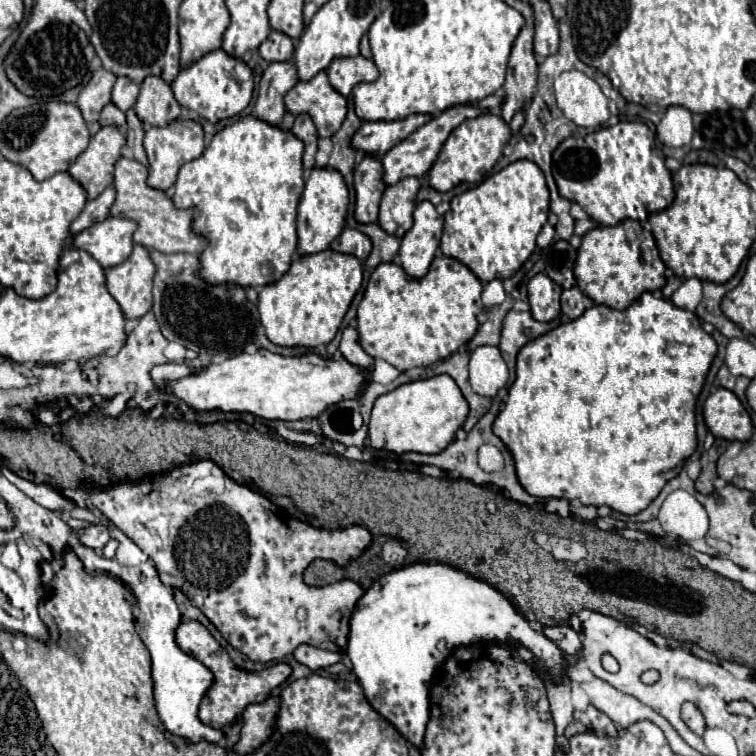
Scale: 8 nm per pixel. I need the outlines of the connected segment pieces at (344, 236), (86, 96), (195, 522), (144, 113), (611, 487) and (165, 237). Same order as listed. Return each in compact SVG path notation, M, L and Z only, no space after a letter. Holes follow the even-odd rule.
M344 229L340 233L340 237L336 237L336 241L332 241L330 249L336 251L336 253L354 255L360 261L366 261L368 253L372 251L372 243L360 231L356 231L356 229Z
M106 69L94 71L90 83L82 89L78 97L78 109L86 123L96 123L100 119L100 111L110 103L110 93L116 83L116 77Z
M198 461L154 477L146 477L140 483L120 483L112 487L98 487L86 491L96 509L100 509L110 523L114 523L124 535L128 535L156 565L162 583L180 587L184 595L196 605L210 623L222 633L222 637L248 659L256 663L280 661L294 653L302 643L314 645L326 651L344 651L348 645L350 617L356 601L364 595L362 587L350 579L338 581L326 587L310 587L304 583L304 569L314 559L334 561L338 567L346 567L352 559L370 545L370 531L364 527L346 527L324 531L304 521L290 517L272 505L264 495L230 479L216 463ZM298 609L306 609L306 619L298 619Z
M160 77L144 79L134 111L146 127L166 127L182 115L180 105L176 105L176 99L172 97L170 85L164 85Z
M642 293L640 299L636 299L624 311L616 311L608 305L594 305L586 309L584 315L580 315L578 319L562 323L560 327L548 331L544 337L538 337L536 341L524 345L516 361L516 381L508 391L508 401L504 409L498 413L492 425L494 435L500 437L500 441L512 453L518 483L524 487L528 495L534 497L566 497L568 501L580 501L582 505L594 505L594 507L608 505L610 509L622 515L636 515L644 511L658 497L666 481L670 481L682 471L684 461L696 449L696 415L694 415L696 399L702 391L704 379L708 375L716 351L718 351L716 341L706 331L702 331L700 319L692 311L674 307L670 301L654 297L650 293Z
M120 157L114 165L114 189L116 189L116 201L110 207L110 217L120 217L120 219L132 219L138 223L138 229L134 231L134 243L146 247L146 249L156 249L162 253L194 253L198 255L206 241L192 233L190 223L192 223L192 209L180 211L174 207L174 203L164 195L164 191L156 191L146 185L148 169L138 163L136 159L126 159Z

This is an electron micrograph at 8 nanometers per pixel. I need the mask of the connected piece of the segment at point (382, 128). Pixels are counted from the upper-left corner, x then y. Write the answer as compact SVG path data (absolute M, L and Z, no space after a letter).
M416 115L406 117L404 121L376 121L376 123L362 123L362 127L352 135L350 145L356 151L364 151L366 155L382 157L392 145L400 143L404 137L408 137L412 131L416 131L420 125L428 123L432 115Z

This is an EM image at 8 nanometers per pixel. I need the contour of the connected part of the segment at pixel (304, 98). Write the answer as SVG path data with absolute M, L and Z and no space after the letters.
M320 71L320 73L318 73L314 79L310 79L310 81L298 81L298 83L286 93L284 105L286 105L286 111L292 113L294 117L298 117L298 115L302 115L302 113L310 115L312 121L314 121L314 125L316 125L316 129L318 129L318 135L320 135L320 137L332 137L332 135L340 129L340 125L342 125L342 121L344 121L344 117L346 117L346 99L340 97L340 93L336 93L336 89L332 89L326 71Z

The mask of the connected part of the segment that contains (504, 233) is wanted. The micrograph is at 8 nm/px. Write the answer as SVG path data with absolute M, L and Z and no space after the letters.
M514 161L502 171L490 175L478 187L462 195L456 195L450 201L450 211L444 215L440 249L446 257L464 263L482 283L488 283L492 279L508 279L532 255L536 247L536 237L542 225L548 223L548 215L550 215L550 193L544 173L540 173L540 167L532 165L532 161Z

